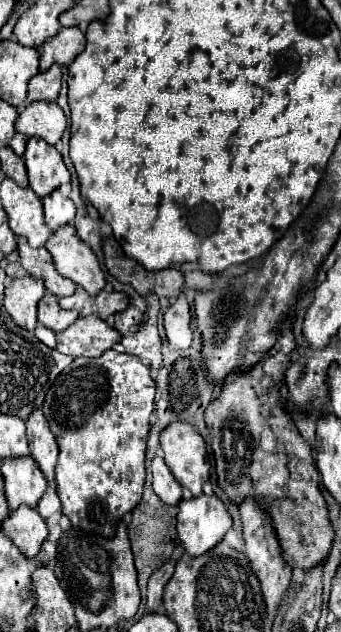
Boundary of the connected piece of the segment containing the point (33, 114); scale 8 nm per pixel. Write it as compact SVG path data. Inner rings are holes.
M30 102L16 120L16 130L24 136L44 138L48 144L56 144L66 130L66 116L56 102Z

